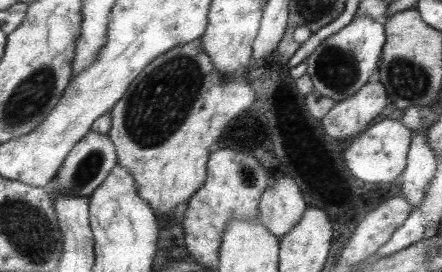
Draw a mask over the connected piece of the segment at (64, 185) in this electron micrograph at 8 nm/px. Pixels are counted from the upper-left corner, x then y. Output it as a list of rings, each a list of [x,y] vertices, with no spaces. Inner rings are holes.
[[[96,131],[89,132],[89,136],[83,138],[65,160],[65,165],[61,172],[57,174],[50,188],[51,195],[60,194],[66,196],[76,196],[76,198],[90,198],[94,192],[104,184],[119,165],[119,154],[117,146],[110,135]]]

